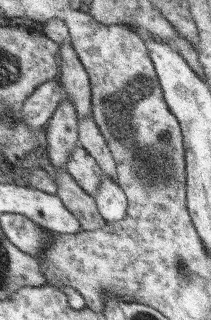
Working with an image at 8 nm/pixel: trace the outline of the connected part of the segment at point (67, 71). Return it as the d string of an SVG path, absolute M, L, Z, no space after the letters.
M67 43L59 45L59 83L63 93L76 109L78 120L91 116L93 96L90 93L89 74L80 64L74 49Z

